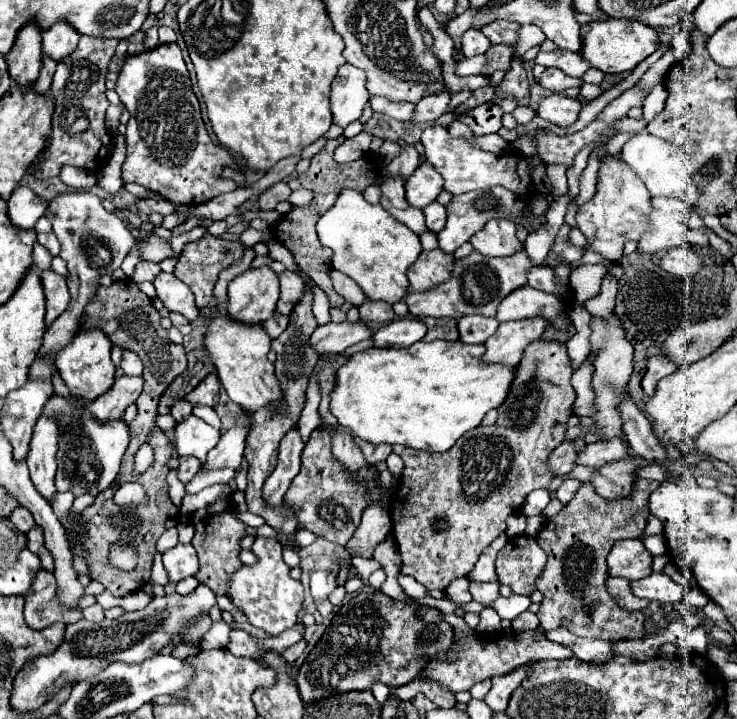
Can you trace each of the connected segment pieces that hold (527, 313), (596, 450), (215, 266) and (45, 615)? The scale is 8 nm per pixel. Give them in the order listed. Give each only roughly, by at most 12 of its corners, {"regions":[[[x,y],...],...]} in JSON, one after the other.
{"regions":[[[522,286],[500,302],[496,320],[548,316],[566,328],[558,296]],[[620,440],[586,444],[574,466],[600,468],[624,456]],[[204,236],[186,244],[174,274],[196,306],[210,306],[222,268],[242,258],[238,242]],[[38,570],[26,594],[24,618],[44,630],[54,622],[76,622],[56,600],[52,572]]]}

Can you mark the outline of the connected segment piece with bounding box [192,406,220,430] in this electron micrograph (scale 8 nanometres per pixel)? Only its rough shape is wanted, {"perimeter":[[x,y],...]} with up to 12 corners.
{"perimeter":[[194,408],[192,414],[220,430],[220,418],[212,408]]}

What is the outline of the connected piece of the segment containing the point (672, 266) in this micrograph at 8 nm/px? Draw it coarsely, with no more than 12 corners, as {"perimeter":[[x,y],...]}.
{"perimeter":[[688,248],[668,250],[658,264],[686,278],[696,274],[702,258]]}

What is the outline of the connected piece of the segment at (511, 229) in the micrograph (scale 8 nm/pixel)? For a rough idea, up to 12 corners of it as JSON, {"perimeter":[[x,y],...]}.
{"perimeter":[[490,220],[470,238],[484,256],[524,250],[516,226]]}

